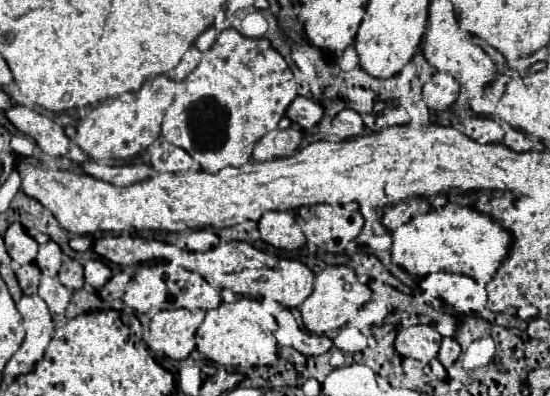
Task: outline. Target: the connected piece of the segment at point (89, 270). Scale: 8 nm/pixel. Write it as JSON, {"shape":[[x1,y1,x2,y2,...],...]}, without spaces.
{"shape":[[88,259,84,263,84,281,92,287,102,287,110,275,110,267,100,259]]}

